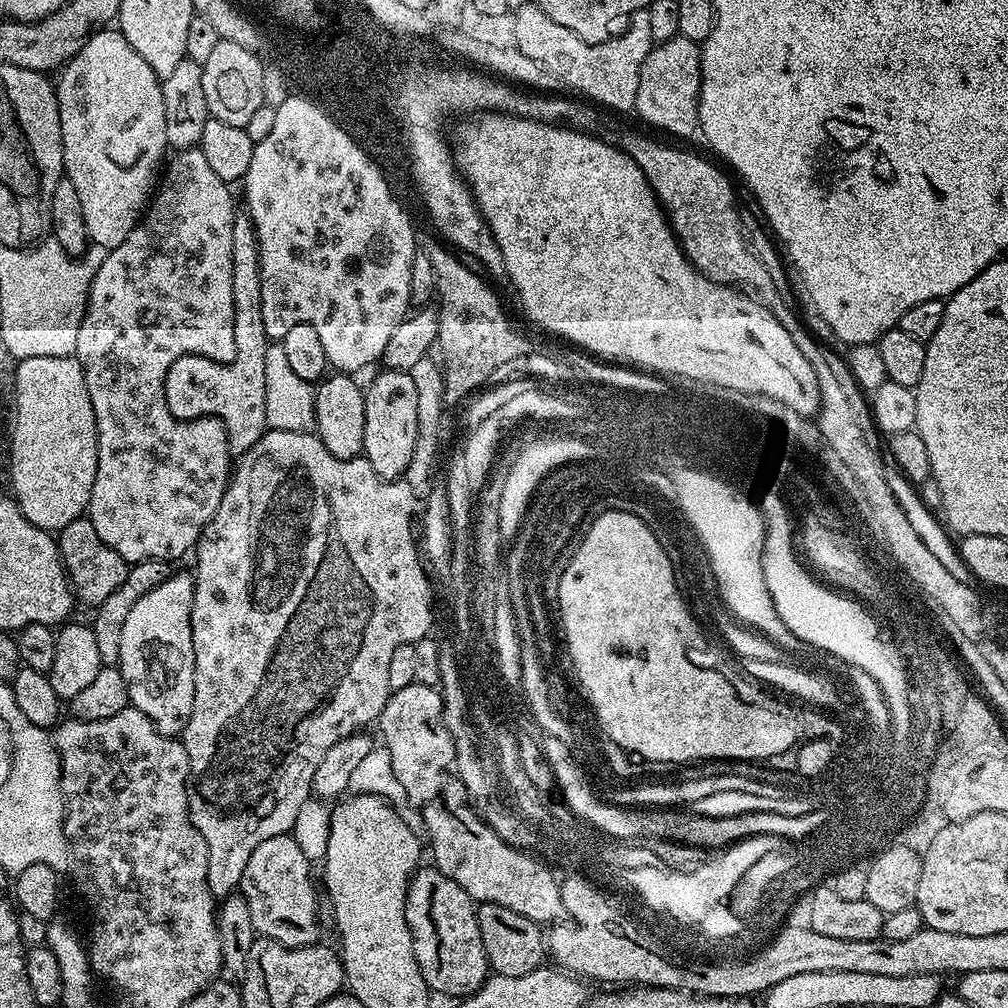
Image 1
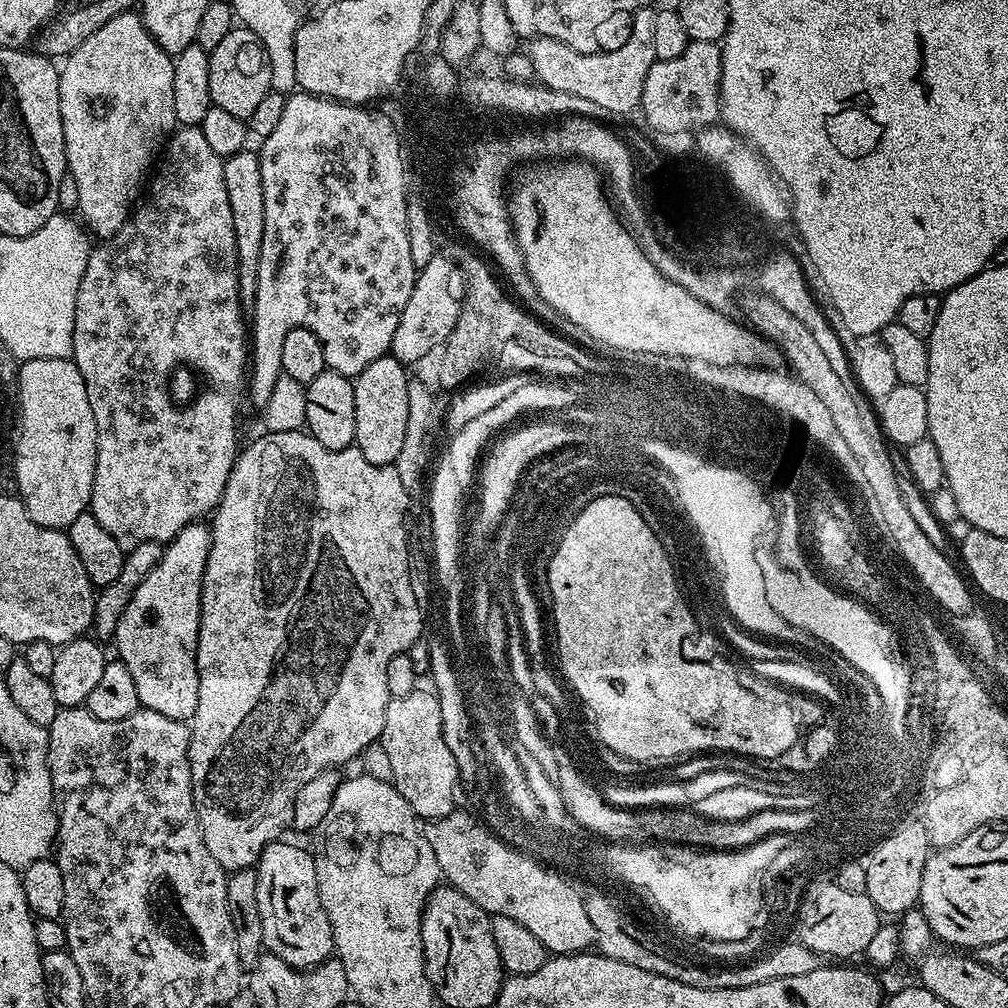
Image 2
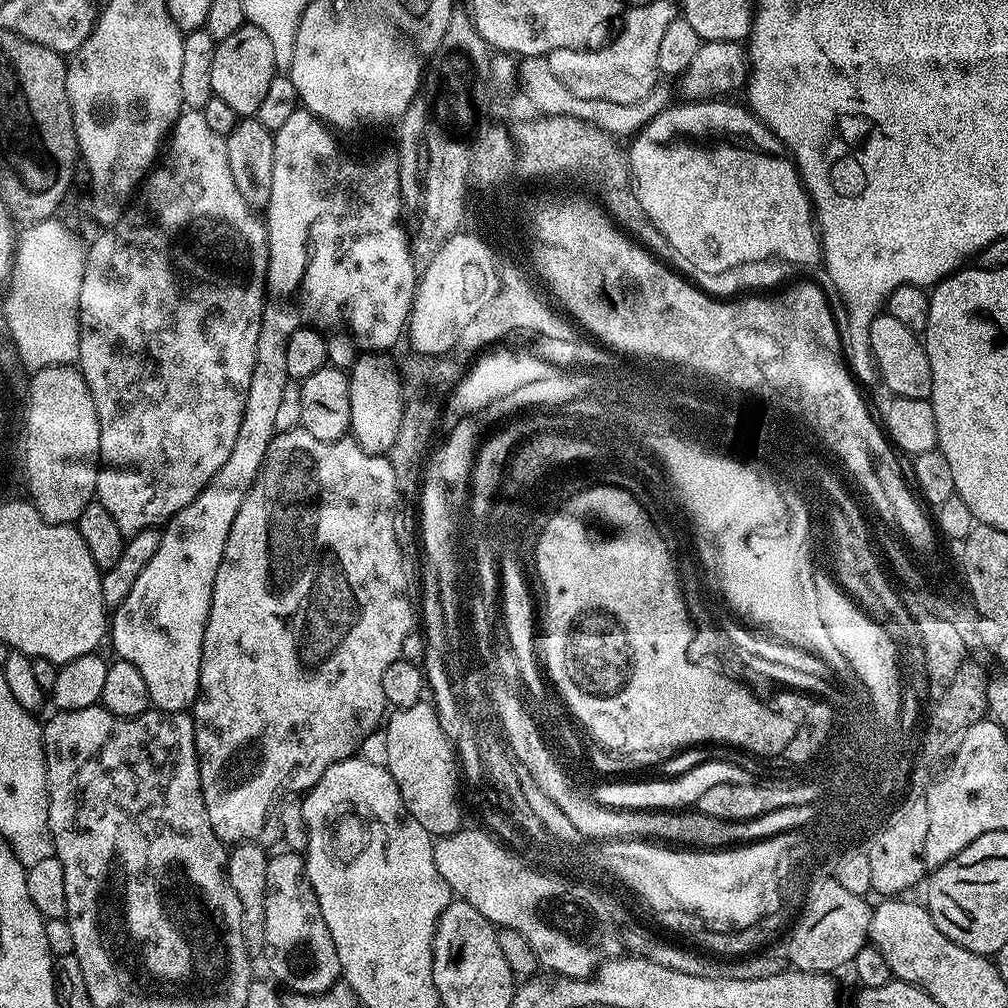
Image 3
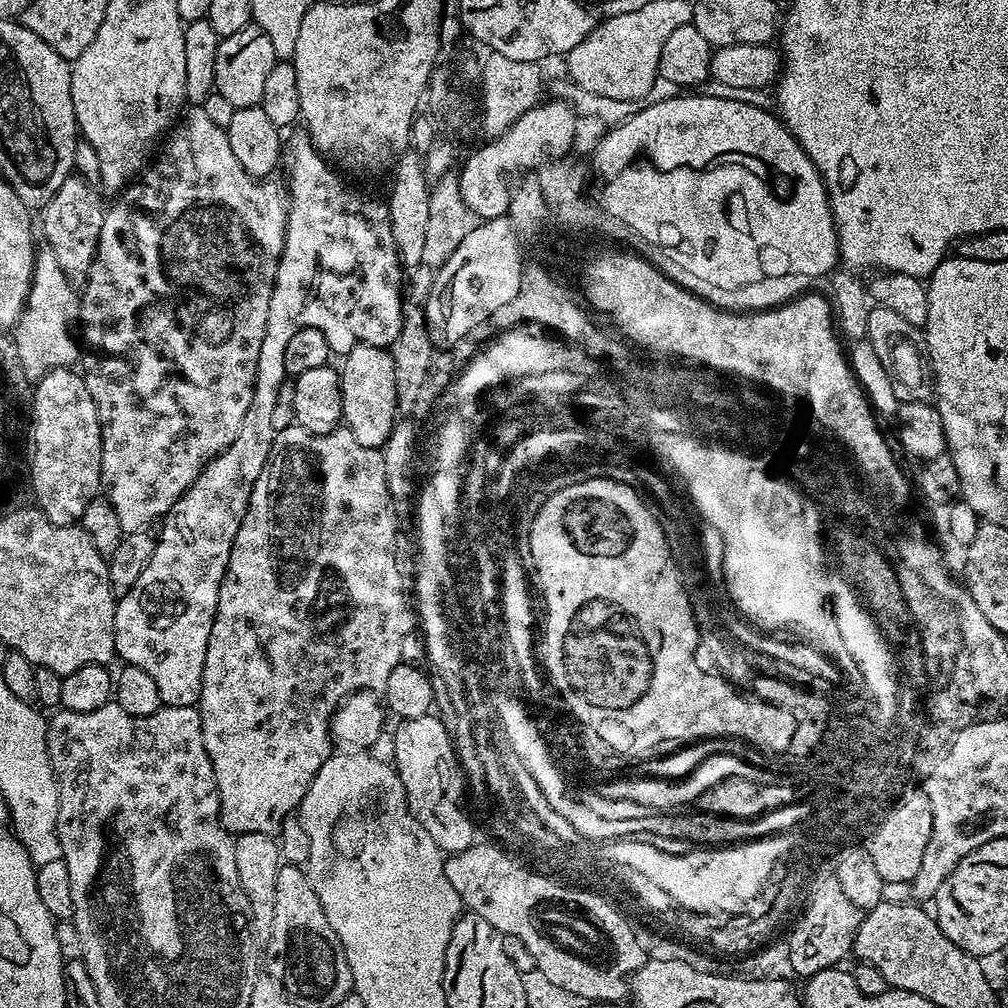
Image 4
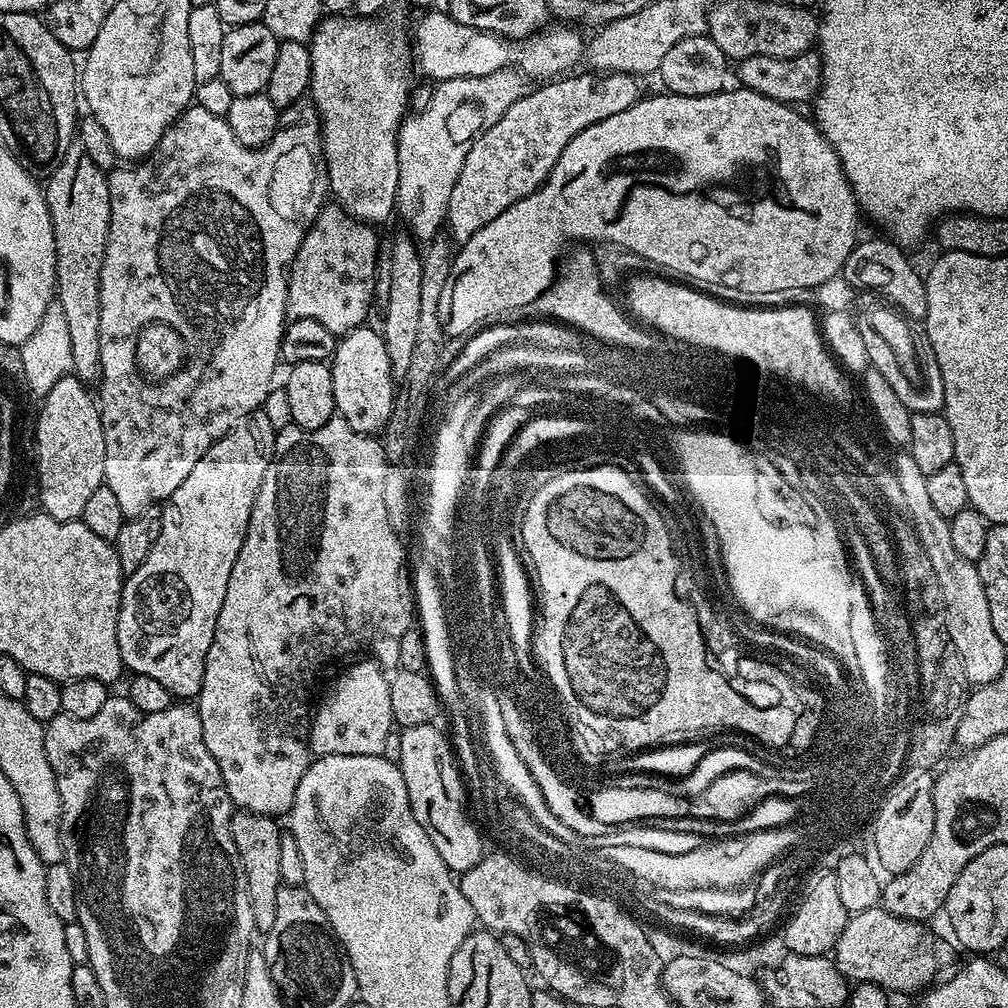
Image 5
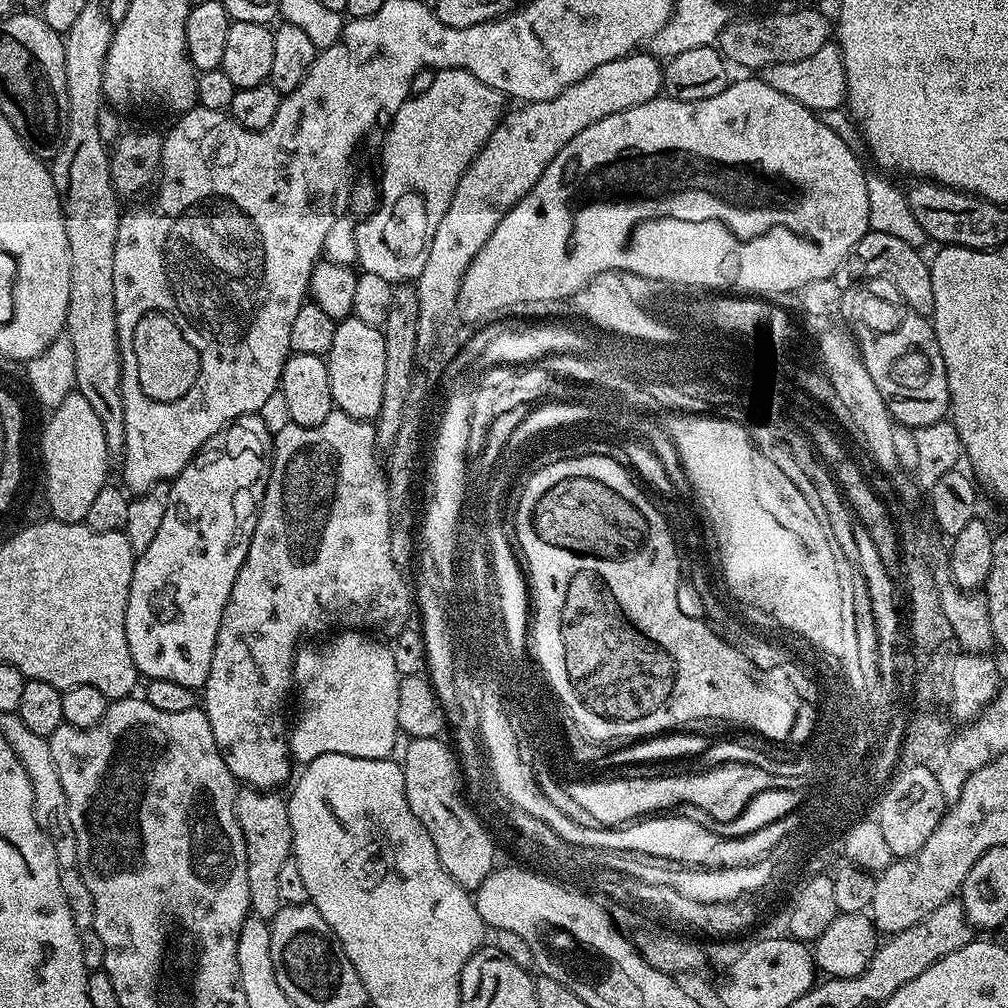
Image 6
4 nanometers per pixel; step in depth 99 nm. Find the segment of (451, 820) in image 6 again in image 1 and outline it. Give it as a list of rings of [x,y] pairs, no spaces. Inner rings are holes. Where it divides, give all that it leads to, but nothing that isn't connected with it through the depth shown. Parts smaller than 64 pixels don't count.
[[[411,684],[395,689],[382,710],[378,727],[382,746],[390,754],[394,778],[398,778],[405,801],[412,806],[423,806],[437,799],[444,785],[446,773],[455,761],[455,746],[443,721],[443,696],[439,687]]]

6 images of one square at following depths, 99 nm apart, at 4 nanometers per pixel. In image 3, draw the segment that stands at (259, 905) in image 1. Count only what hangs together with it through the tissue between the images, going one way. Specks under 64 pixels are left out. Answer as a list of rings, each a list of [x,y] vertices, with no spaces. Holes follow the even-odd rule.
[[[280,850],[277,856],[273,855],[269,859],[266,866],[266,890],[264,891],[264,901],[266,902],[266,961],[268,960],[269,970],[285,984],[285,989],[302,994],[318,994],[330,990],[330,986],[334,986],[341,979],[342,973],[338,962],[338,950],[334,950],[334,938],[330,938],[330,926],[326,926],[326,918],[322,918],[322,906],[318,906],[318,898],[310,886],[310,878],[304,862],[305,857],[301,853]]]

